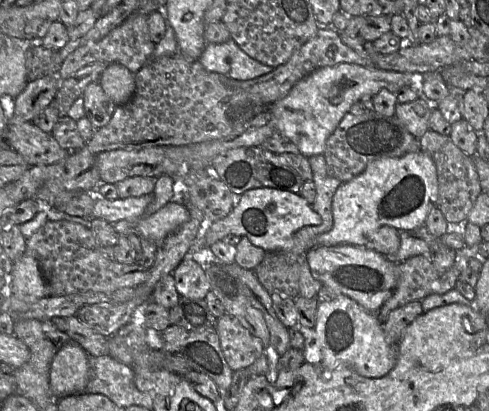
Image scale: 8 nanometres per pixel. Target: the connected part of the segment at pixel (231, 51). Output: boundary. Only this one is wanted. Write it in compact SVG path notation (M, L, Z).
M233 39L221 44L207 43L199 61L210 72L239 81L261 77L274 69L250 57Z

